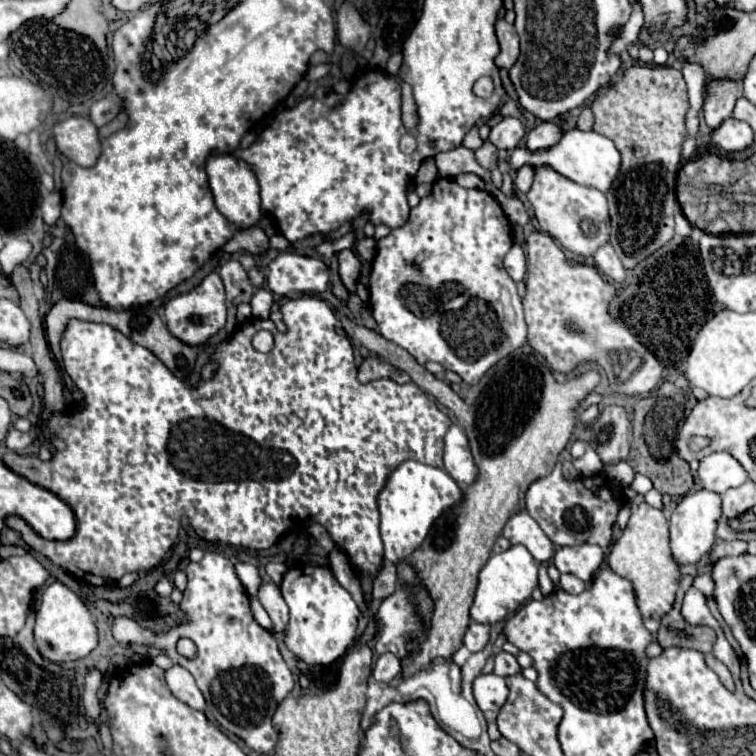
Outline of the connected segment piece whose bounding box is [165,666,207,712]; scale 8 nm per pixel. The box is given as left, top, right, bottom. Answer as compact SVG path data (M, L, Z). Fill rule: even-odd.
M173 666L165 672L165 680L167 680L167 686L169 690L173 692L175 698L179 698L181 702L185 702L187 706L191 706L193 710L199 710L199 712L205 712L207 708L207 702L201 694L201 690L197 688L193 676L181 668L181 666Z

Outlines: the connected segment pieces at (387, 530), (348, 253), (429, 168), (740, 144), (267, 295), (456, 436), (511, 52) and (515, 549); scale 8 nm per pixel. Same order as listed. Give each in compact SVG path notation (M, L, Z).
M407 460L399 464L385 488L379 494L379 512L381 512L381 538L385 544L385 558L391 562L405 560L413 550L421 546L431 524L451 506L459 504L463 490L459 484L441 468L421 464L417 460Z
M343 250L339 252L339 260L343 260L343 270L341 270L341 280L345 284L345 288L355 294L357 290L357 280L359 280L359 272L361 272L361 260L357 256L355 250Z
M425 160L427 164L420 166L414 181L416 184L433 183L437 179L437 167L433 164L433 160Z
M727 118L719 128L711 130L711 140L725 152L739 152L753 144L753 130L747 122Z
M259 288L251 300L251 308L253 308L253 316L255 318L269 318L269 310L273 306L273 294L265 288Z
M451 426L445 434L445 454L443 454L445 470L459 482L459 484L473 484L479 476L479 470L473 462L467 436L461 426Z
M497 20L495 34L497 34L499 46L501 46L501 52L497 54L495 64L499 68L507 68L509 70L517 62L517 56L519 56L519 36L517 36L513 24L509 24L505 20Z
M511 546L501 554L493 554L479 574L479 586L475 602L471 606L471 618L481 624L495 624L509 612L515 612L523 602L531 598L537 586L537 562L525 546Z

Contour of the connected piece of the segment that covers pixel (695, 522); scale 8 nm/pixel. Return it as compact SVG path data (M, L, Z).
M695 490L687 492L683 500L677 504L677 508L671 514L671 552L677 560L677 564L697 564L709 548L713 548L717 536L717 520L721 518L721 494L711 490Z

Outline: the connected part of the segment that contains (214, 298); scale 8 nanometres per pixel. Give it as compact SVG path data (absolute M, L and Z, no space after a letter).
M211 272L191 292L175 296L175 298L171 298L165 304L165 324L167 324L167 330L177 340L181 340L187 346L201 346L201 344L205 344L213 334L217 334L225 326L225 318L227 318L225 288L223 288L221 276L217 272Z

